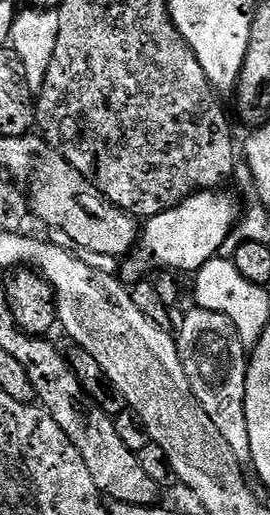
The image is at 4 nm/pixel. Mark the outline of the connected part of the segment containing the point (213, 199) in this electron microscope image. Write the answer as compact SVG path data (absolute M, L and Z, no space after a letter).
M223 190L197 192L188 200L182 200L176 208L164 208L161 214L150 217L141 228L141 239L137 245L139 256L132 255L122 261L122 279L138 281L154 256L159 266L179 274L194 274L205 266L205 262L216 259L225 238L229 238L241 215L241 208L235 205L234 198L225 193Z

